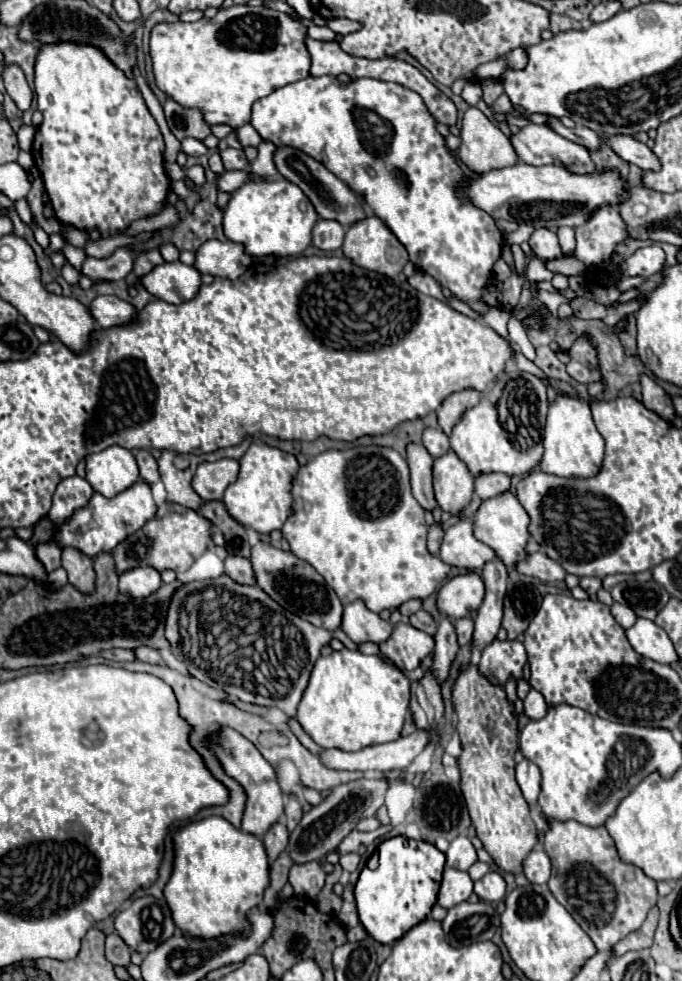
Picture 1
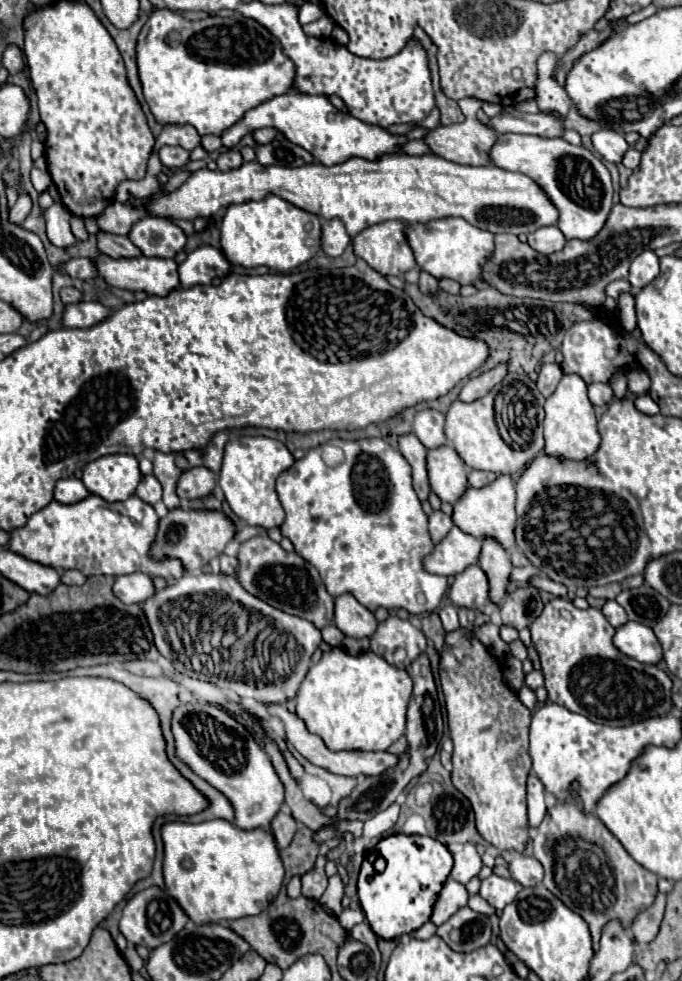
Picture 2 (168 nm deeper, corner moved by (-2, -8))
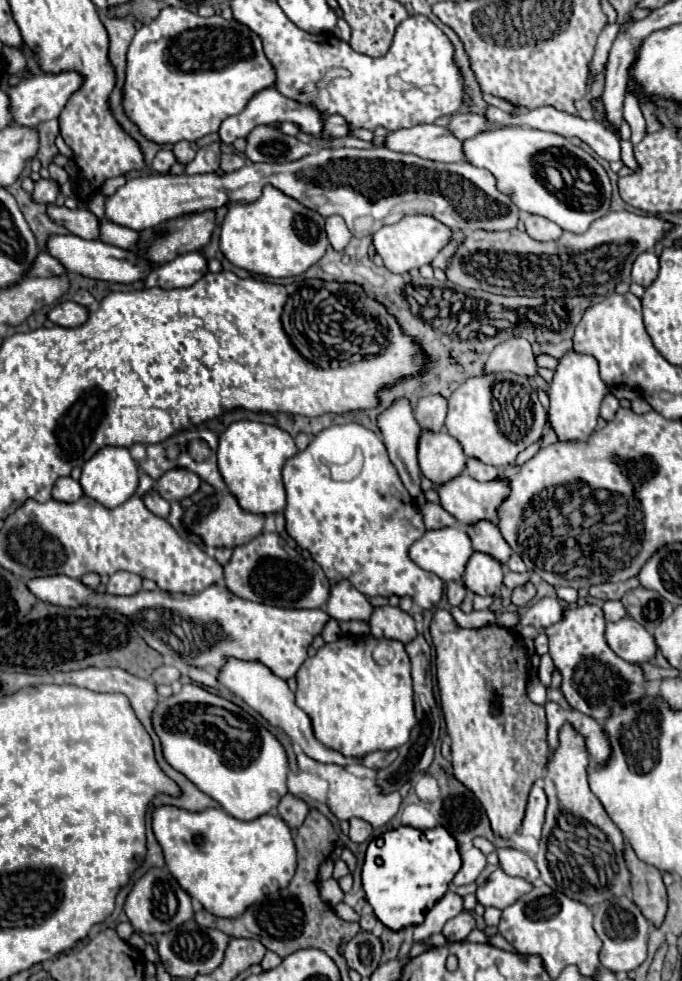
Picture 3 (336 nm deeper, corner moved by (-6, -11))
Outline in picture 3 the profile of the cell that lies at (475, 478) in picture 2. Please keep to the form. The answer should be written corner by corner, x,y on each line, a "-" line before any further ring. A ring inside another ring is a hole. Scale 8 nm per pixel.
474,458
468,460
468,464
466,464
466,472
468,472
468,476
472,476
474,480
480,480
480,482
496,480
496,478
498,478
498,470
496,470
494,466
482,464
480,460
474,460

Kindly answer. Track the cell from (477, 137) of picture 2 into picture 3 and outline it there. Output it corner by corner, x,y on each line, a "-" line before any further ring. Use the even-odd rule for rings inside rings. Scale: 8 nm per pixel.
436,124
402,128
402,130
390,132
386,138
386,146
394,152
416,154
420,158
428,158
436,162
464,160
462,140
452,136
450,128
436,126

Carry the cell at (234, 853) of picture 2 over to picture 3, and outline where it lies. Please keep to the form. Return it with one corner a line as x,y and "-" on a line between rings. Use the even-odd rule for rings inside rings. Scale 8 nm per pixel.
162,806
152,814
152,830
164,850
166,868
188,896
198,900
202,908
208,908
212,916
240,916
248,904
286,888
296,870
296,848
290,828
276,814
242,822
214,808
196,814

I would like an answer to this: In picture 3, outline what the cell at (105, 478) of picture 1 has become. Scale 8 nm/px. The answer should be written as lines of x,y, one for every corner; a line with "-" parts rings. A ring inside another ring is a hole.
102,448
96,456
92,456
84,466
82,466
82,476
80,476
80,486
86,496
98,500
106,508
116,508
124,504
130,496
136,494
138,490
138,464
132,460
130,452
126,448

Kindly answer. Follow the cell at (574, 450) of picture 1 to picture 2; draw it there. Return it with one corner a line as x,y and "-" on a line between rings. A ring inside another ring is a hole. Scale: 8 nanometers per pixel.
564,375
556,387
556,391
544,403
544,439
546,453
560,455
574,461
580,461
592,455
600,445
600,433
596,427
594,407
588,399
588,385
580,375

